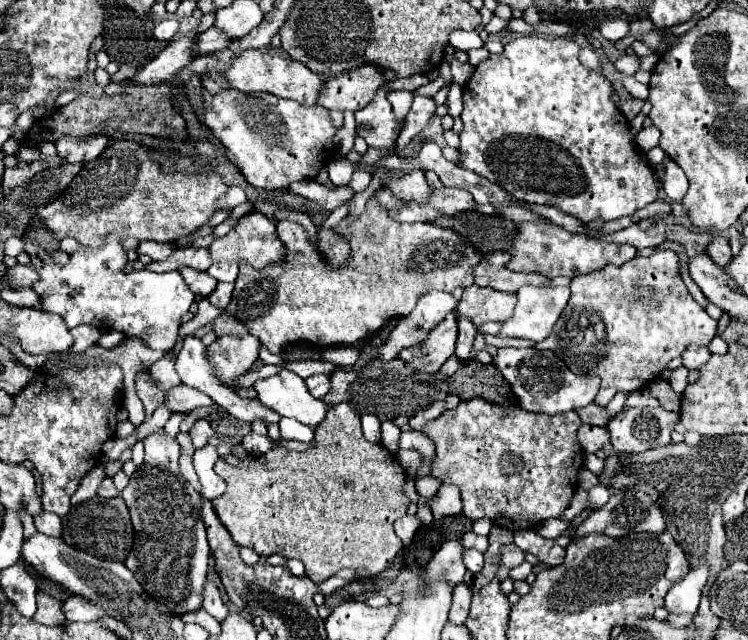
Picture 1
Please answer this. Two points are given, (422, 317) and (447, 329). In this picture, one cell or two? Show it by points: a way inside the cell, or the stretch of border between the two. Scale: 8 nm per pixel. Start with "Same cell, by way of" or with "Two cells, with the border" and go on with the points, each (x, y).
Two cells, with the border (397, 357), (401, 349), (423, 343), (427, 339), (429, 331), (436, 327), (445, 318), (447, 313), (457, 310)

